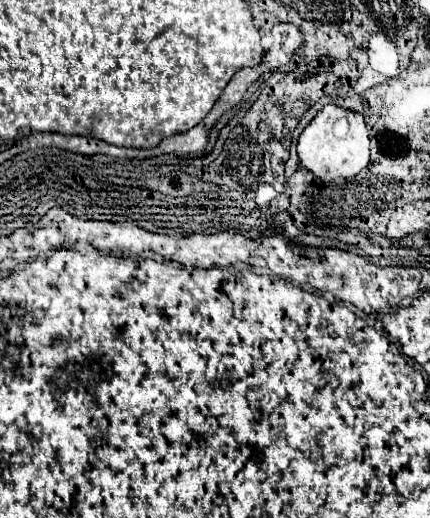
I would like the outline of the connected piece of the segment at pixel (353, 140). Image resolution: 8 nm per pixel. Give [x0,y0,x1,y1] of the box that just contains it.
[297,106,369,180]

